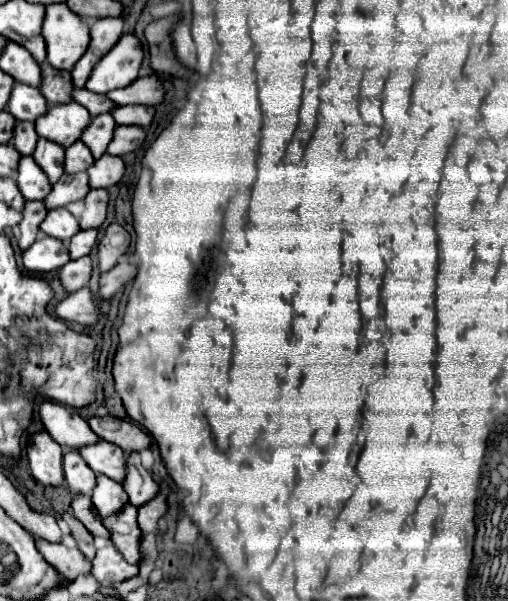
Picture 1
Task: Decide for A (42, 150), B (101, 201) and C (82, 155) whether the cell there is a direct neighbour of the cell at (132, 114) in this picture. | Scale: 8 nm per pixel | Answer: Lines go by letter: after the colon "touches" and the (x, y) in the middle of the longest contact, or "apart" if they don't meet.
A: apart
B: apart
C: apart

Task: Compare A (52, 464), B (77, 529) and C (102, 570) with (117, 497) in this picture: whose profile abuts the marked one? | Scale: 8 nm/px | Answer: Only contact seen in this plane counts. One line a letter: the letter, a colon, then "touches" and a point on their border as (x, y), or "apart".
A: apart
B: apart
C: apart

